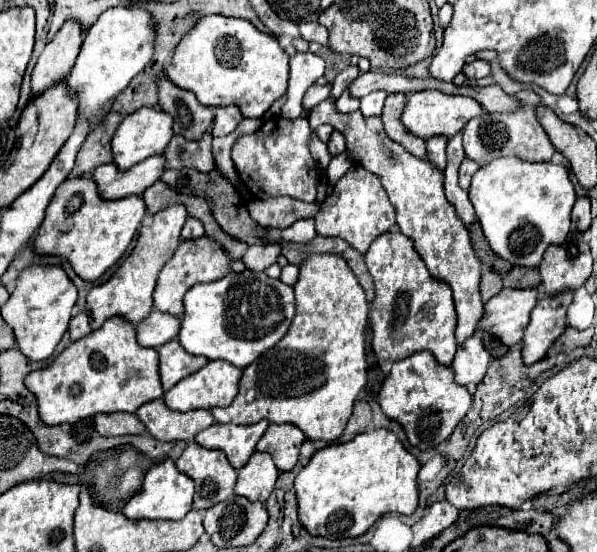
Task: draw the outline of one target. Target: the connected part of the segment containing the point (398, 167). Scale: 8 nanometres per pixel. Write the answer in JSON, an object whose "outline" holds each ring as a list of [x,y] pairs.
{"outline":[[[326,98],[318,106],[312,108],[310,126],[316,130],[322,124],[334,126],[346,138],[346,148],[352,152],[358,164],[376,174],[382,180],[384,190],[390,196],[392,206],[396,208],[396,224],[414,242],[414,250],[424,260],[432,278],[448,284],[452,288],[452,298],[458,314],[456,342],[458,346],[468,340],[476,332],[476,322],[484,310],[480,300],[480,260],[470,244],[470,236],[462,220],[456,216],[454,206],[444,196],[444,174],[436,170],[428,160],[418,160],[408,154],[400,144],[392,142],[384,134],[384,126],[380,126],[380,118],[364,118],[360,112],[340,114],[334,106],[332,98]]]}

